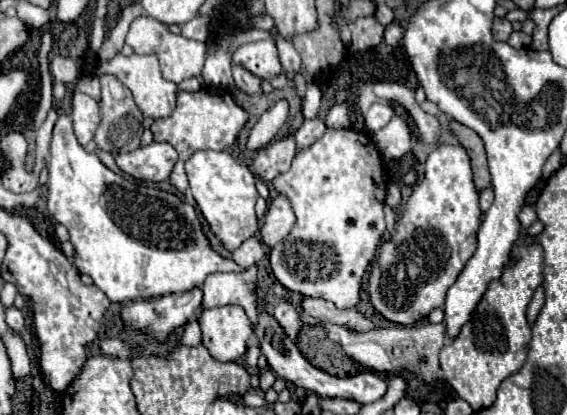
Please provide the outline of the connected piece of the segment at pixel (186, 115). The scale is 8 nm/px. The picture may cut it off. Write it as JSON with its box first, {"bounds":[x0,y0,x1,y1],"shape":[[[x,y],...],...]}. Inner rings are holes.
{"bounds":[150,88,248,192],"shape":[[[202,88],[198,92],[178,92],[178,104],[174,112],[168,118],[158,118],[150,126],[156,142],[170,142],[178,150],[178,164],[174,166],[170,174],[170,182],[184,192],[188,188],[184,162],[196,152],[196,150],[226,150],[230,148],[240,130],[244,128],[248,120],[248,112],[240,108],[228,90],[222,88]]]}

